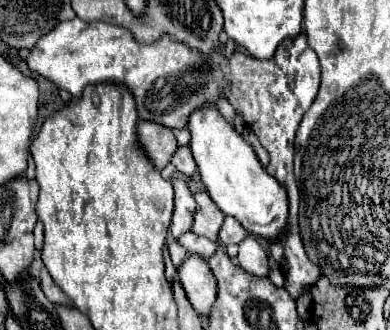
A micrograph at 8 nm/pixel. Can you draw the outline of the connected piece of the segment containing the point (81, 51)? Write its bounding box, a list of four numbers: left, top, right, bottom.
[26,17,320,299]

